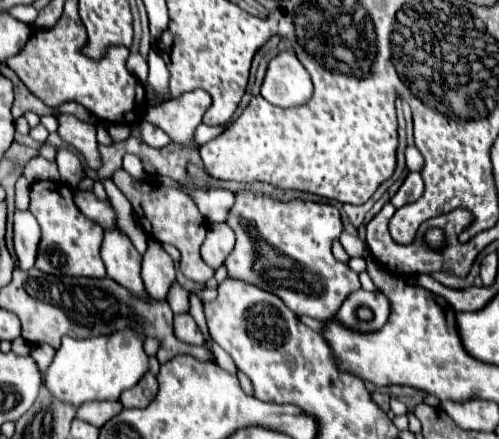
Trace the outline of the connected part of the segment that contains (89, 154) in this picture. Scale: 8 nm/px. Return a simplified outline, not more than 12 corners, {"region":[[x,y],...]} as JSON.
{"region":[[58,115],[60,137],[85,157],[102,164],[97,129],[72,115]]}

